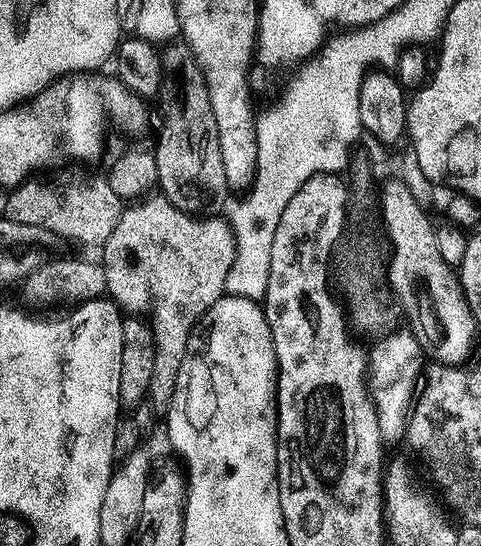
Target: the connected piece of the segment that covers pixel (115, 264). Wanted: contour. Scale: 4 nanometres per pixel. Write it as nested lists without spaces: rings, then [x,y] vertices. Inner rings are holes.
[[[148,194],[129,203],[121,211],[118,226],[114,226],[114,234],[110,234],[110,238],[102,245],[102,252],[107,295],[125,313],[147,318],[151,323],[152,332],[156,336],[156,353],[154,378],[150,382],[148,396],[157,409],[167,409],[190,355],[188,335],[195,330],[199,320],[201,323],[207,317],[208,311],[220,301],[220,297],[225,295],[226,278],[236,258],[236,235],[227,219],[219,215],[184,212],[181,208],[175,208],[164,195]]]

